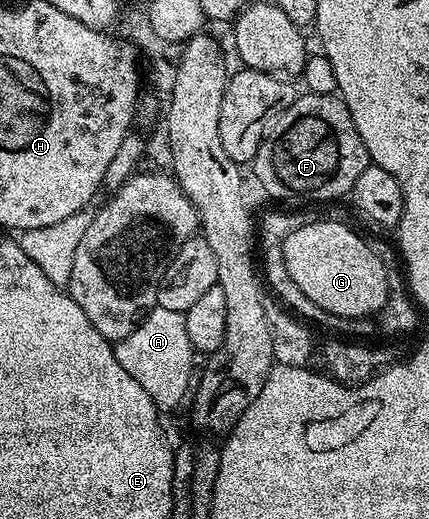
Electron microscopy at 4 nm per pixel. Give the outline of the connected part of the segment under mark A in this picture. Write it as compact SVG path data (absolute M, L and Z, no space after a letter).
M156 306L147 314L147 316L140 322L140 325L133 331L126 339L115 344L116 358L122 367L134 379L137 379L141 384L142 389L150 395L150 399L155 403L157 410L166 413L176 408L189 394L192 380L194 377L194 359L196 359L196 352L192 348L189 341L189 336L186 332L186 323L184 314L178 311L171 311L169 308L162 308Z

